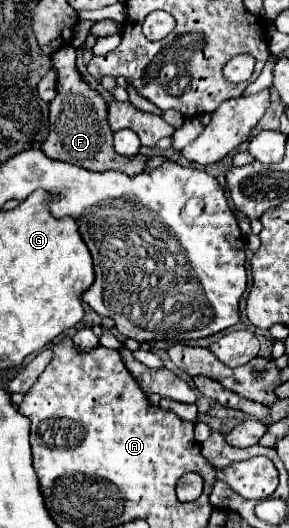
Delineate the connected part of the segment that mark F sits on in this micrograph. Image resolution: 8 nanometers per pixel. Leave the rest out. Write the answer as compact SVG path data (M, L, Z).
M65 45L65 49L57 49L53 53L53 69L57 71L57 95L49 103L49 135L41 143L41 149L47 157L73 163L85 167L89 171L107 171L115 169L127 175L137 175L143 171L147 157L135 155L133 159L121 157L113 149L113 133L107 123L107 103L105 99L93 91L79 75L75 67L77 49Z

